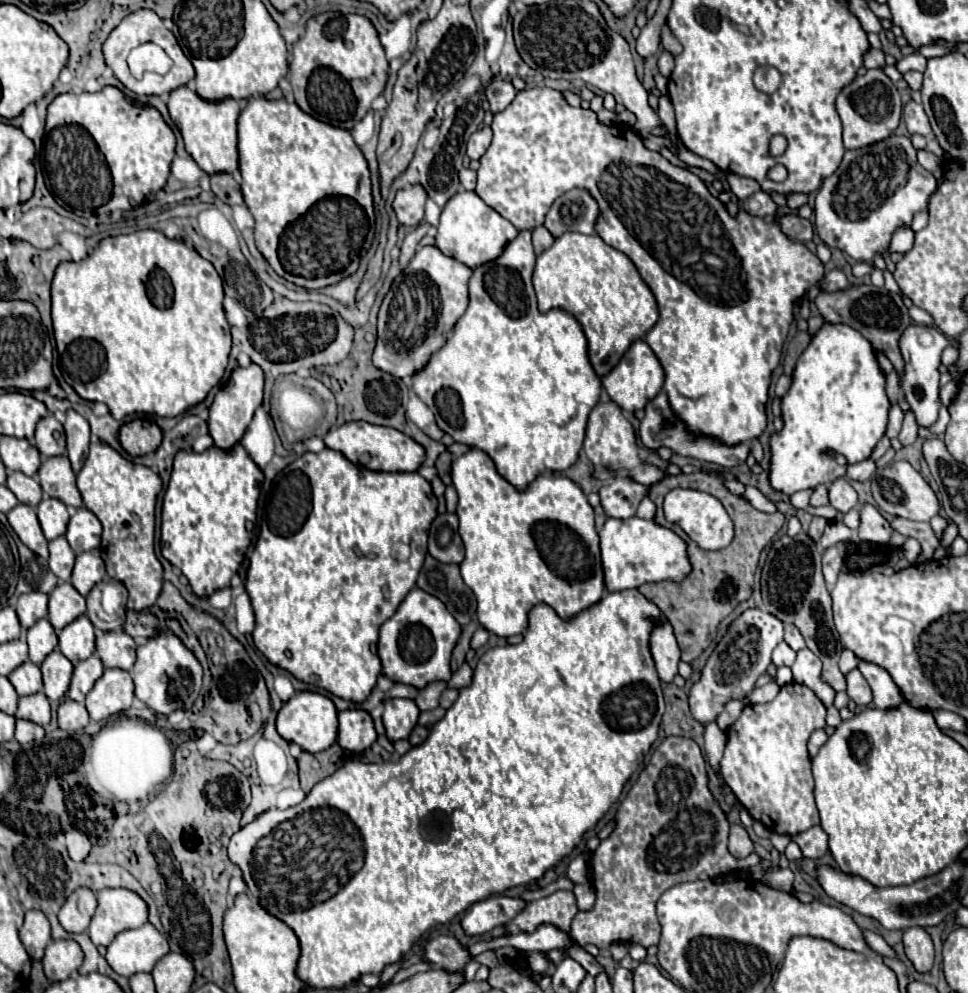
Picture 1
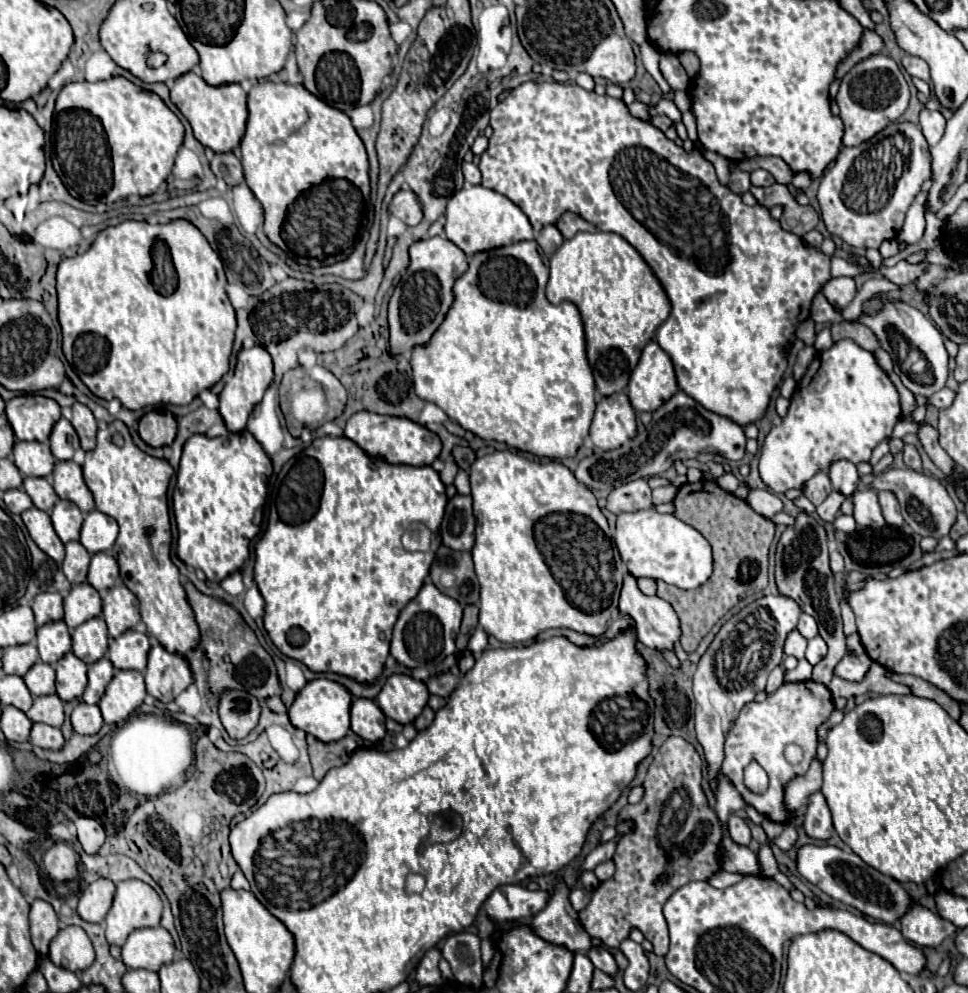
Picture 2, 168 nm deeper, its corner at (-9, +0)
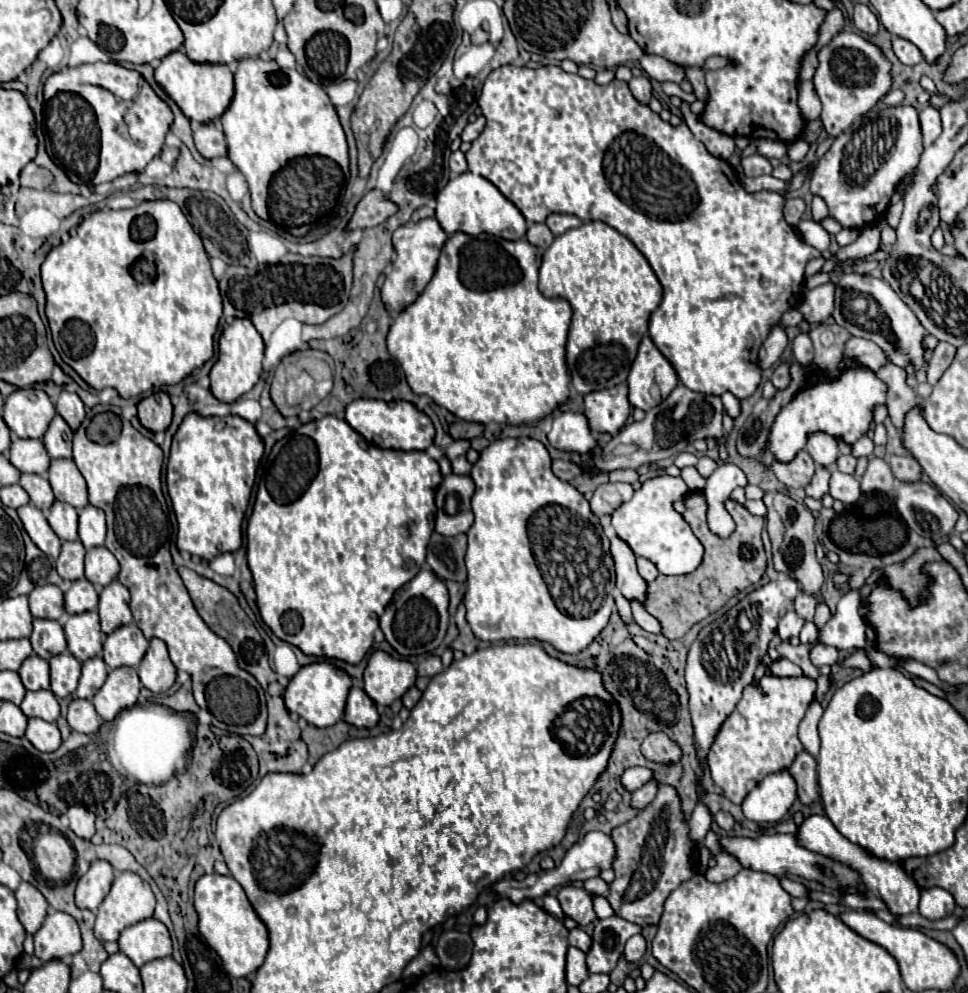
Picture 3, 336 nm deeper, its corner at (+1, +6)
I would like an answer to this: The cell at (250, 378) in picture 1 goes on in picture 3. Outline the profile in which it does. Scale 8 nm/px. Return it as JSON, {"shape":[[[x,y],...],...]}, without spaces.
{"shape":[[[234,321],[228,325],[218,341],[218,361],[210,371],[210,391],[222,403],[234,403],[238,397],[248,393],[260,379],[264,357],[264,341],[256,333],[252,321]]]}

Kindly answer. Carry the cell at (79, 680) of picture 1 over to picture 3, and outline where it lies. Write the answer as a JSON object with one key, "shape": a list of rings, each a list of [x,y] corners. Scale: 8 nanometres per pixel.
{"shape":[[[92,657],[92,659],[84,661],[76,695],[80,699],[92,699],[96,695],[96,691],[104,685],[106,677],[108,677],[108,667],[102,657]]]}

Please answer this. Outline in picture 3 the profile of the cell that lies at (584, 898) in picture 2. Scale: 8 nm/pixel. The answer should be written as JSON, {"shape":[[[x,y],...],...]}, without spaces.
{"shape":[[[599,876],[585,881],[583,887],[596,895],[601,895],[604,897],[607,897],[609,893],[608,883],[606,883]]]}

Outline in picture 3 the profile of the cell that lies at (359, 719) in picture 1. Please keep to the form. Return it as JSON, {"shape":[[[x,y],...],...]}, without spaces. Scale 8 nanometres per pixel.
{"shape":[[[360,687],[350,689],[350,695],[346,701],[346,711],[344,711],[344,721],[354,727],[366,727],[366,729],[370,729],[378,723],[376,705]]]}

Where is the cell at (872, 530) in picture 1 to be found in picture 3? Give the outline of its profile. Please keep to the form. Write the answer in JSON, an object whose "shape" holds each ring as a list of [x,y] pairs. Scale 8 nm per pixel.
{"shape":[[[832,469],[832,479],[830,479],[830,495],[838,501],[842,501],[846,507],[854,505],[862,491],[860,491],[860,481],[854,475],[840,473],[838,469]]]}

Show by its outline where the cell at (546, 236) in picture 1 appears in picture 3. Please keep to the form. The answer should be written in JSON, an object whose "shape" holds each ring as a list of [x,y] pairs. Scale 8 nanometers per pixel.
{"shape":[[[534,223],[528,227],[528,233],[526,233],[526,239],[536,245],[538,249],[548,249],[548,245],[554,241],[554,235],[550,233],[550,229],[544,225],[544,223]]]}

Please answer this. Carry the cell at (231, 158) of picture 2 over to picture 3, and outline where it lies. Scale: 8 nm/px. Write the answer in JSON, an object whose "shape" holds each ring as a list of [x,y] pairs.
{"shape":[[[218,123],[212,125],[194,125],[194,145],[198,153],[210,161],[214,157],[226,157],[226,139]]]}

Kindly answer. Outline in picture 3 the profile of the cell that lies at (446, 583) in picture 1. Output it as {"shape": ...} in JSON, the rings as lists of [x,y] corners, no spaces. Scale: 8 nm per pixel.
{"shape":[[[432,533],[426,563],[434,571],[434,575],[442,581],[458,581],[466,583],[466,535],[442,537],[440,533]]]}

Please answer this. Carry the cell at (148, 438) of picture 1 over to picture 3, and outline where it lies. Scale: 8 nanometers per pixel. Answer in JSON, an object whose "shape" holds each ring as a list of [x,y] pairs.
{"shape":[[[156,391],[138,403],[138,419],[152,433],[166,431],[172,421],[172,403],[164,391]]]}

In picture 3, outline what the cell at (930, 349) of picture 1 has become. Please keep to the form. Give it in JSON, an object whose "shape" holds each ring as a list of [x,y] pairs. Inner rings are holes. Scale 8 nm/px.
{"shape":[[[854,273],[844,275],[844,277],[836,283],[836,309],[834,309],[832,317],[834,317],[834,321],[836,321],[838,325],[842,325],[844,329],[848,329],[850,335],[854,335],[854,337],[864,337],[864,339],[874,341],[874,343],[886,353],[886,357],[888,357],[888,361],[890,361],[892,365],[898,365],[898,367],[902,367],[902,369],[906,369],[908,365],[912,365],[912,371],[914,371],[918,383],[924,383],[924,381],[926,381],[928,361],[926,361],[926,357],[924,357],[926,349],[924,349],[924,345],[922,345],[922,341],[924,341],[924,337],[926,337],[926,329],[920,325],[920,321],[916,321],[916,315],[912,313],[912,309],[896,295],[896,291],[894,291],[884,279],[876,279],[876,277],[870,277],[870,275],[854,275]],[[848,291],[856,291],[856,293],[862,293],[862,295],[870,295],[870,297],[874,297],[874,299],[878,301],[880,309],[882,309],[882,311],[886,313],[886,317],[890,319],[890,331],[888,331],[888,335],[880,333],[880,331],[866,331],[866,329],[862,329],[860,325],[854,325],[854,323],[850,323],[848,319],[844,319],[844,315],[842,315],[842,299],[844,299],[844,295],[846,295]]]}

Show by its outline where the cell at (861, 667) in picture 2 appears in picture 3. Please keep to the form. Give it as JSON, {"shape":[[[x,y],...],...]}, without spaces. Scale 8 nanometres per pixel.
{"shape":[[[816,645],[812,651],[810,651],[810,659],[816,667],[822,667],[822,665],[836,665],[840,663],[840,653],[836,647],[828,647],[828,645]]]}

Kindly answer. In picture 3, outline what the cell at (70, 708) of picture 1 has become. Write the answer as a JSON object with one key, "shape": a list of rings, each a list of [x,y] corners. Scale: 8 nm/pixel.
{"shape":[[[74,699],[68,705],[68,717],[66,719],[74,731],[86,733],[86,735],[96,733],[100,727],[100,717],[88,699]]]}

